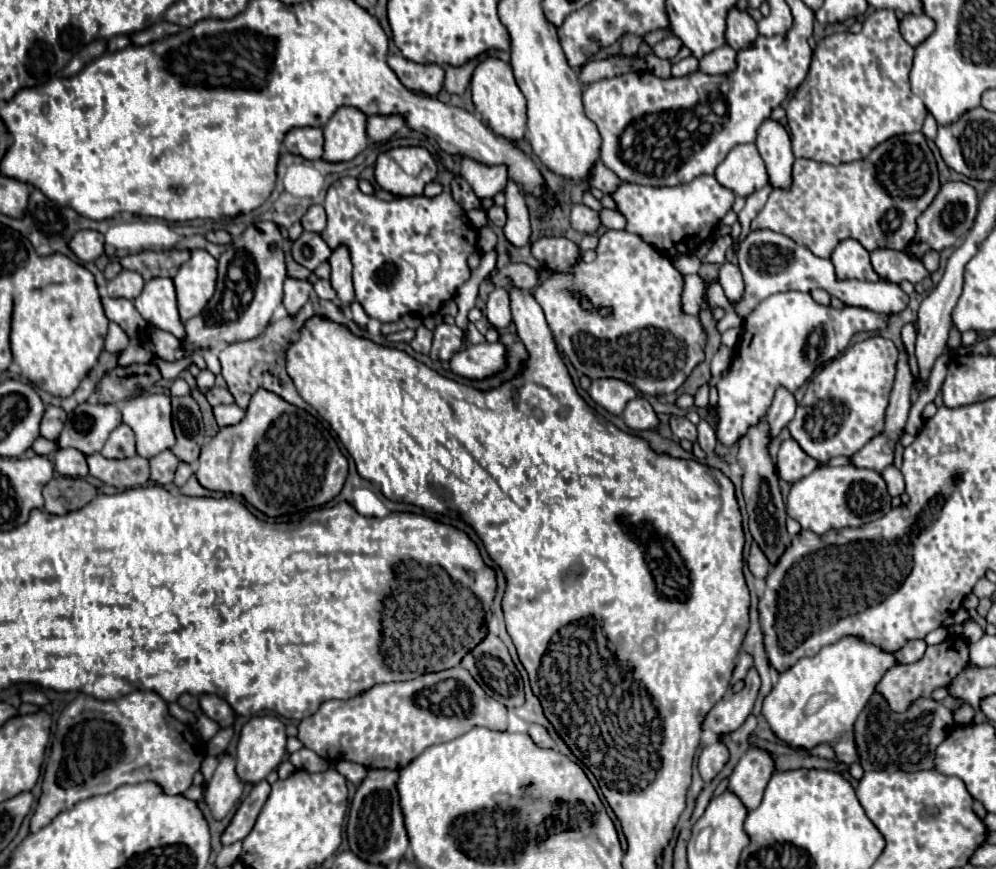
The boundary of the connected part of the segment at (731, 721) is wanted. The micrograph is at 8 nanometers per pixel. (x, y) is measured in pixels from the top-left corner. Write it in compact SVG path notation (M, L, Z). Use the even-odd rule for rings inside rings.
M750 667L746 673L746 679L744 679L744 689L740 693L732 695L730 699L718 701L712 707L712 711L706 715L702 729L712 729L718 733L736 731L746 721L746 717L752 713L758 689L760 689L758 671L754 667Z

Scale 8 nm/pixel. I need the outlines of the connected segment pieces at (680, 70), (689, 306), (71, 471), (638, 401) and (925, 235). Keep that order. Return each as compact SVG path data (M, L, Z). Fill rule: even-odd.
M688 57L688 59L680 59L680 61L672 63L672 75L674 77L682 77L682 75L688 75L688 73L696 71L698 69L696 61L698 61L696 57Z
M684 275L684 289L682 289L682 301L680 309L686 315L698 317L704 309L708 307L706 297L704 297L704 281L700 275Z
M58 449L54 455L54 467L60 475L66 475L66 477L86 477L88 475L84 453L80 453L78 449Z
M636 397L632 399L624 413L622 413L624 423L634 429L634 431L642 431L642 429L656 429L658 427L658 417L652 409L652 405L644 399L644 397Z
M948 181L948 183L944 183L942 189L938 191L938 195L934 197L932 205L920 215L918 233L914 237L914 243L908 247L908 251L918 253L922 257L928 249L942 251L946 247L952 247L972 227L972 223L976 219L976 207L978 207L978 195L976 195L974 187L970 187L964 181Z

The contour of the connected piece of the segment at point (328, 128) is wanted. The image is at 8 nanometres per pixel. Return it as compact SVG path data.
M340 107L324 125L324 159L350 161L368 145L366 115L356 107Z

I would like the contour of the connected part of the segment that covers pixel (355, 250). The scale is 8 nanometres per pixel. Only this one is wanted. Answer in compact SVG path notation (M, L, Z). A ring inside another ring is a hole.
M342 177L338 179L336 183L332 183L330 185L330 189L328 189L328 193L326 193L326 201L324 201L324 209L326 209L327 216L327 225L324 231L321 233L322 238L326 239L327 245L330 249L334 250L338 245L348 245L348 251L350 251L350 259L352 259L352 265L354 265L354 271L352 271L352 279L354 279L354 293L356 293L356 301L364 307L364 311L368 313L368 315L372 315L372 317L378 317L382 323L390 323L390 321L398 321L402 315L406 315L406 313L420 313L420 315L432 315L432 313L436 313L448 299L452 299L454 295L456 295L456 291L458 291L458 287L464 283L464 281L468 281L470 279L470 267L468 267L468 257L472 255L472 253L476 253L478 251L478 231L474 229L474 227L470 227L470 223L468 223L468 217L466 217L466 213L464 213L464 209L460 209L460 205L454 201L454 197L452 197L452 193L448 191L448 189L444 189L440 195L436 195L436 197L426 197L426 195L416 195L416 197L398 197L398 199L394 199L394 201L380 201L380 199L376 199L374 195L364 195L360 189L358 189L357 179L354 177ZM406 251L412 251L412 253L436 253L438 257L440 257L440 269L438 269L438 273L436 273L436 277L434 277L434 281L430 281L430 283L416 283L416 271L414 271L414 267L410 267L404 259L402 259L402 253L406 253Z

